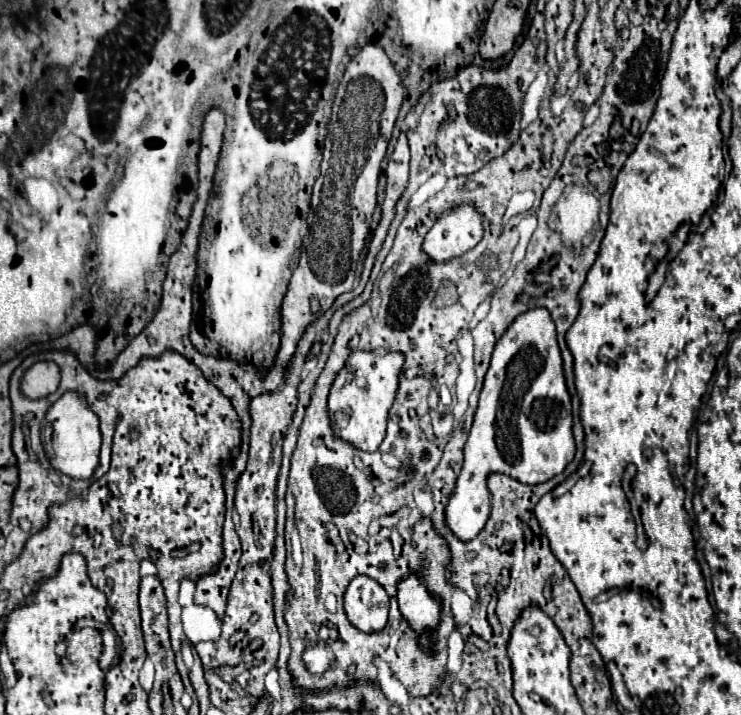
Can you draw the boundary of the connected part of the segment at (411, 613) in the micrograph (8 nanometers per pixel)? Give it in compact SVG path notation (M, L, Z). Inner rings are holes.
M412 574L398 584L398 604L404 618L418 632L420 642L430 646L428 634L438 626L440 600L426 590L424 582L416 574Z

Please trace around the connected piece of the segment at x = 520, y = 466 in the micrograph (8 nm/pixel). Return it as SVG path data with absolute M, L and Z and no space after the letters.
M532 308L520 314L496 342L490 368L484 376L484 388L480 392L478 410L464 446L464 464L456 480L456 486L448 498L444 510L444 522L462 542L474 540L484 528L490 516L490 496L486 478L492 472L504 472L524 484L542 484L560 474L574 458L572 436L572 404L562 370L562 354L556 342L556 328L546 308Z

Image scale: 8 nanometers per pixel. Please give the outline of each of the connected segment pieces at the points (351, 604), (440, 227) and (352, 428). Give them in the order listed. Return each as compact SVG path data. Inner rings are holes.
M356 576L344 594L344 610L362 632L378 632L388 620L388 594L370 576Z
M458 204L444 212L430 228L424 240L424 252L436 260L446 262L474 248L484 236L480 212L472 204Z
M352 352L346 366L336 376L330 396L328 410L332 418L334 436L354 444L360 450L374 452L386 436L386 420L388 408L394 402L398 390L398 374L402 370L404 356L400 352L386 352L384 356L376 356L374 352ZM346 412L350 416L348 426L334 426L334 414Z

